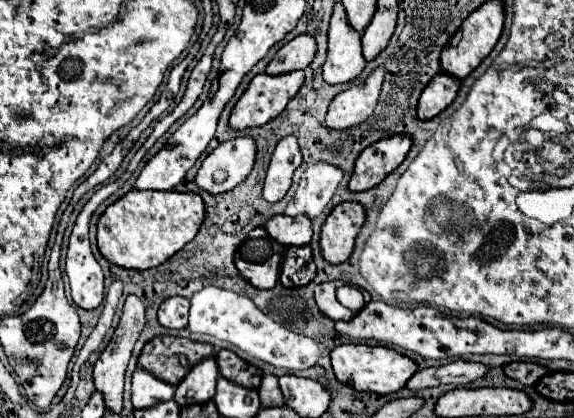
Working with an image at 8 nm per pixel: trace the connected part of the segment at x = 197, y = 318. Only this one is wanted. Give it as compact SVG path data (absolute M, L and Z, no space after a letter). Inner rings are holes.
M207 286L191 298L189 330L197 334L211 334L219 340L227 340L239 346L243 352L285 370L305 370L315 366L319 360L319 346L313 338L285 328L283 324L263 314L251 298L225 288Z

